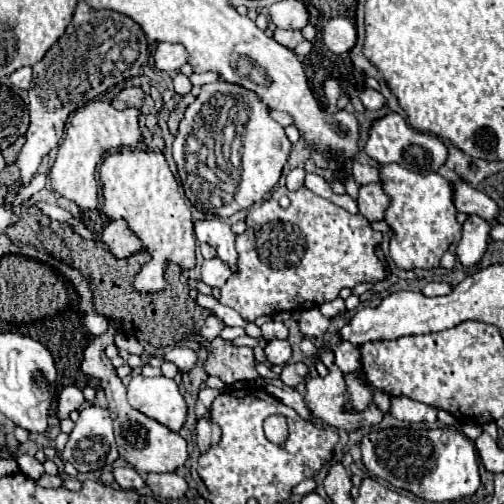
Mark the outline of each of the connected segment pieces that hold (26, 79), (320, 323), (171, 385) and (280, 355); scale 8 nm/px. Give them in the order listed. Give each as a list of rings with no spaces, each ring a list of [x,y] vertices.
[[[19,68],[19,70],[15,70],[15,72],[9,76],[9,80],[11,80],[15,86],[27,90],[29,84],[31,84],[31,68]]]
[[[309,308],[301,312],[301,320],[299,320],[299,328],[307,338],[321,338],[327,328],[329,328],[329,318],[325,318],[319,308]]]
[[[133,376],[127,384],[127,398],[135,410],[165,424],[173,432],[179,432],[185,424],[185,400],[179,386],[171,378]]]
[[[271,340],[265,348],[265,356],[271,364],[287,364],[291,358],[291,344],[287,340]]]

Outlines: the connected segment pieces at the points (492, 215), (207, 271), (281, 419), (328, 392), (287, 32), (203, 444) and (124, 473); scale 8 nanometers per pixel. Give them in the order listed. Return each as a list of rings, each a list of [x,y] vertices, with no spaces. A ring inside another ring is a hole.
[[[455,182],[455,206],[459,212],[467,214],[467,216],[479,216],[487,222],[493,222],[497,218],[497,202],[491,200],[487,194],[475,190],[473,186],[465,184],[465,182]]]
[[[219,258],[205,260],[201,266],[201,280],[211,288],[215,288],[215,286],[221,288],[229,276],[231,276],[229,266],[225,266]]]
[[[269,416],[265,420],[265,436],[267,436],[267,440],[283,446],[285,440],[287,440],[287,436],[289,436],[285,416]]]
[[[331,364],[329,376],[307,380],[305,404],[317,420],[335,428],[343,428],[347,432],[375,426],[383,418],[383,412],[375,404],[369,404],[369,408],[361,412],[349,406],[343,372],[335,364]]]
[[[279,29],[274,31],[273,38],[281,45],[293,50],[304,40],[301,31],[291,29]]]
[[[209,410],[207,414],[201,420],[197,420],[197,428],[195,428],[195,434],[197,434],[197,448],[201,454],[205,454],[213,444],[219,442],[221,438],[221,430],[217,426],[213,426],[209,420]]]
[[[125,466],[125,468],[115,468],[113,474],[115,474],[115,482],[117,482],[123,490],[139,490],[141,486],[145,486],[143,478],[137,474],[135,468],[129,468],[129,466]]]

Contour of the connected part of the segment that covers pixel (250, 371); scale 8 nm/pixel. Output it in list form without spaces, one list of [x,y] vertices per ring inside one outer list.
[[[221,336],[211,340],[209,356],[203,362],[203,370],[209,376],[219,376],[225,384],[233,384],[239,380],[255,380],[257,378],[255,366],[257,364],[253,348],[235,346],[231,340],[223,340]]]

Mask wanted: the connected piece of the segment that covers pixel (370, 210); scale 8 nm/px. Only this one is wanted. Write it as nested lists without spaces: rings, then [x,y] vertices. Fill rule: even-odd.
[[[365,184],[359,188],[359,212],[369,222],[379,222],[385,218],[385,208],[389,206],[389,196],[385,196],[379,184]]]

